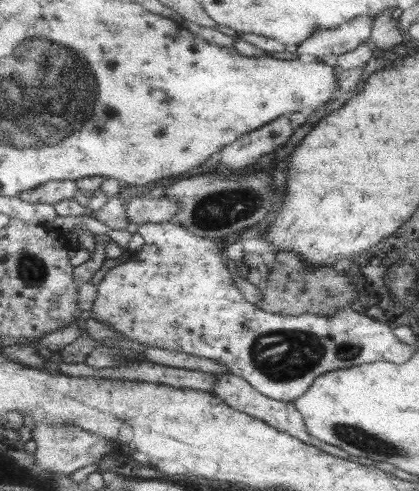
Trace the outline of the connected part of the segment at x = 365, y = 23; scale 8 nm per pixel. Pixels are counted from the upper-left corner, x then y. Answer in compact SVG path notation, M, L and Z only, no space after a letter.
M360 16L335 29L323 29L299 46L297 54L315 57L347 54L372 38L375 16Z

